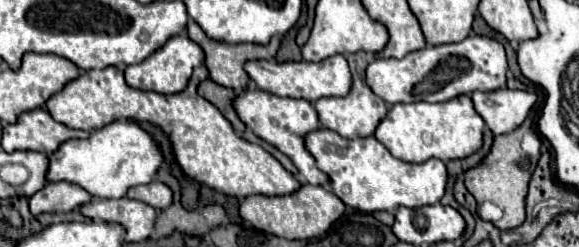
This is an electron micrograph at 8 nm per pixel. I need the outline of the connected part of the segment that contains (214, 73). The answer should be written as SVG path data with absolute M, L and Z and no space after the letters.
M193 20L187 22L187 36L189 36L189 40L193 40L195 44L199 44L203 48L209 78L221 86L233 88L235 92L241 92L247 86L249 76L243 70L243 62L257 60L257 58L273 60L275 52L279 50L279 44L281 44L281 36L273 36L271 42L265 46L263 44L229 46L225 42L209 40L203 34L203 30L199 28L199 24L195 24Z

